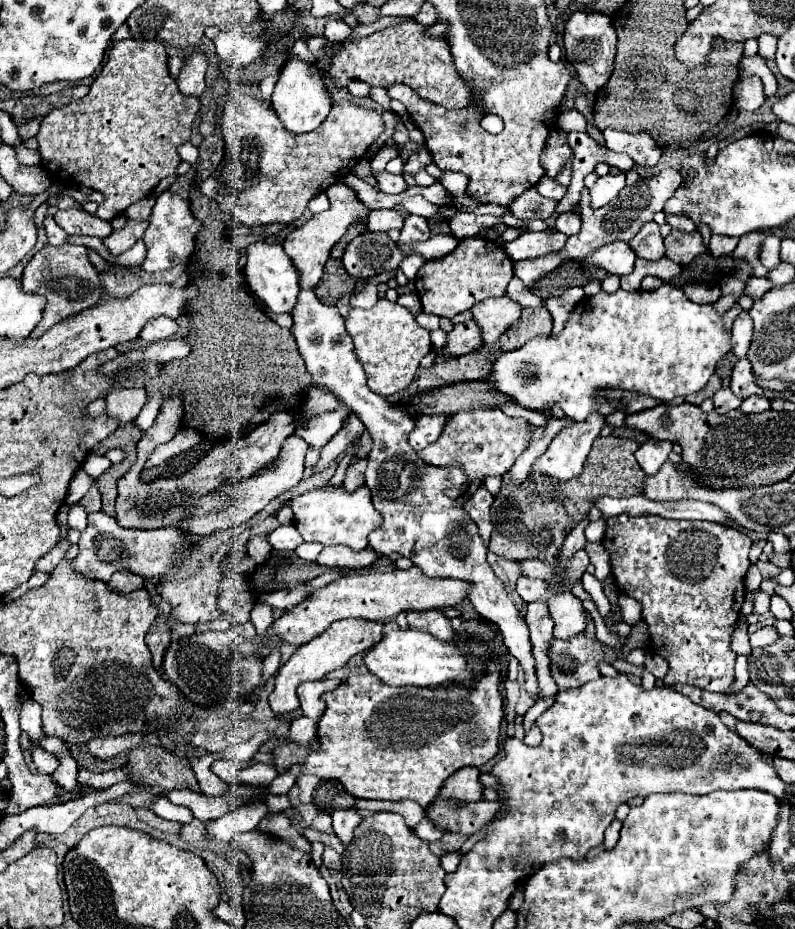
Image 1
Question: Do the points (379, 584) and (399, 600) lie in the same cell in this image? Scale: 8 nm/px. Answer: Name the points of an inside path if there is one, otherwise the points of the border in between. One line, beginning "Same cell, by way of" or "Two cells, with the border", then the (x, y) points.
Same cell, by way of (390, 595)

